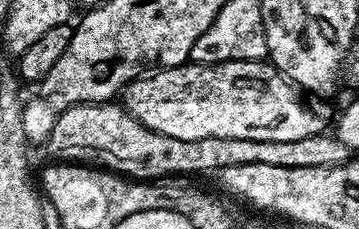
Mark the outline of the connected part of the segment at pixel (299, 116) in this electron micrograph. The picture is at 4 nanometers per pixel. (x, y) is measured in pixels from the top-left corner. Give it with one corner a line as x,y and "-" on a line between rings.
263,59
225,63
189,61
180,67
166,67
147,77
132,80
126,88
127,95
128,114
146,125
146,129
154,129
154,133
162,133
166,137
178,137
178,141
198,141
202,137
238,137
246,141
302,141
302,137
318,135
325,130
323,117
310,104
304,103
305,96
296,84
290,82
273,63

